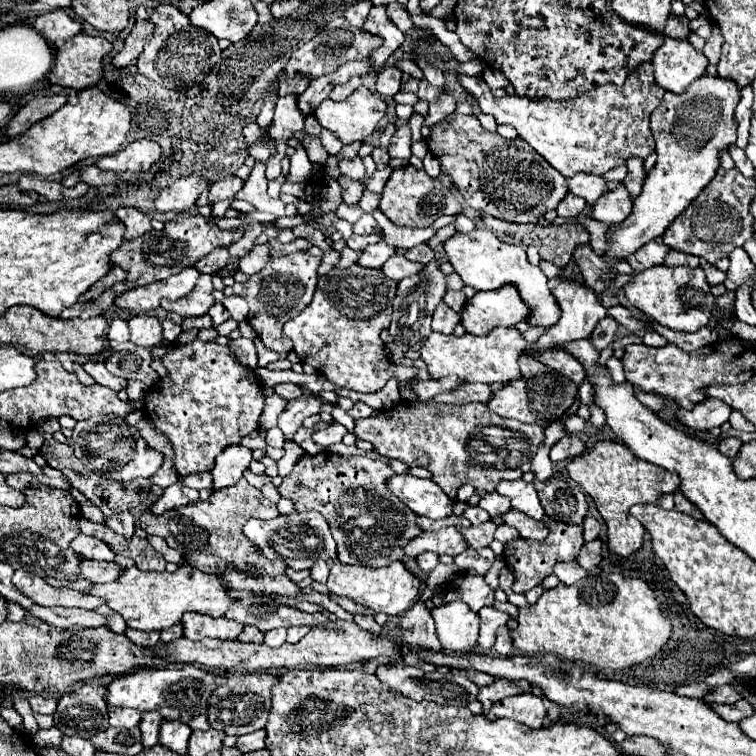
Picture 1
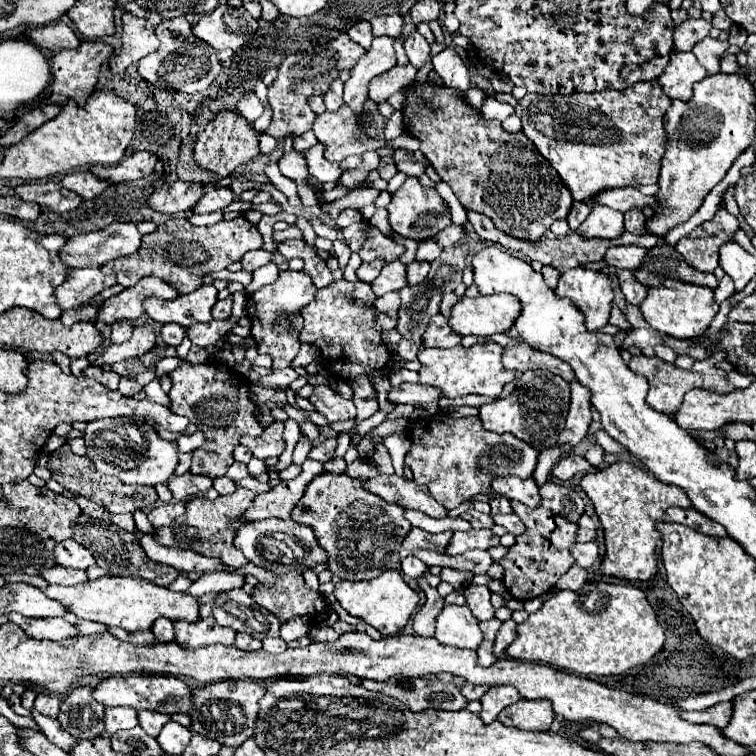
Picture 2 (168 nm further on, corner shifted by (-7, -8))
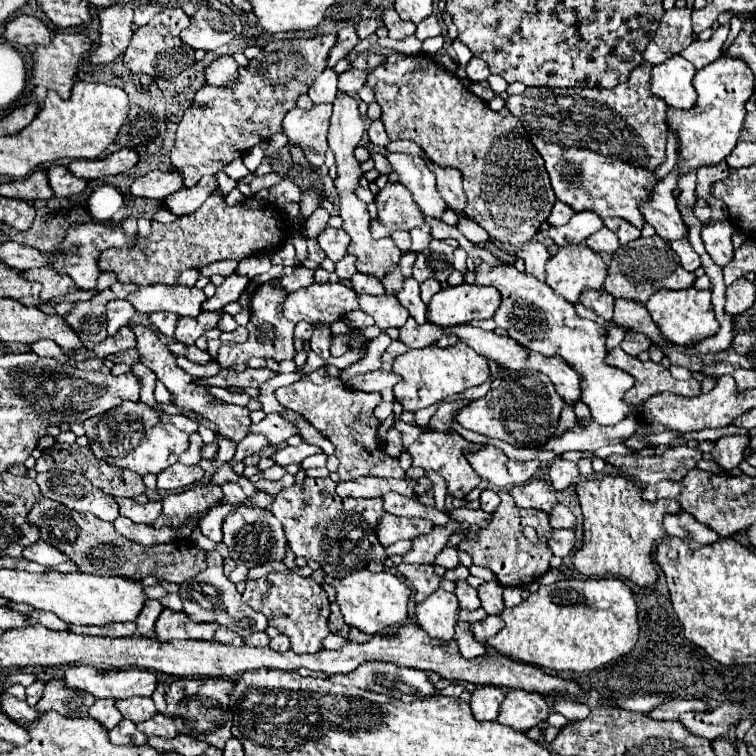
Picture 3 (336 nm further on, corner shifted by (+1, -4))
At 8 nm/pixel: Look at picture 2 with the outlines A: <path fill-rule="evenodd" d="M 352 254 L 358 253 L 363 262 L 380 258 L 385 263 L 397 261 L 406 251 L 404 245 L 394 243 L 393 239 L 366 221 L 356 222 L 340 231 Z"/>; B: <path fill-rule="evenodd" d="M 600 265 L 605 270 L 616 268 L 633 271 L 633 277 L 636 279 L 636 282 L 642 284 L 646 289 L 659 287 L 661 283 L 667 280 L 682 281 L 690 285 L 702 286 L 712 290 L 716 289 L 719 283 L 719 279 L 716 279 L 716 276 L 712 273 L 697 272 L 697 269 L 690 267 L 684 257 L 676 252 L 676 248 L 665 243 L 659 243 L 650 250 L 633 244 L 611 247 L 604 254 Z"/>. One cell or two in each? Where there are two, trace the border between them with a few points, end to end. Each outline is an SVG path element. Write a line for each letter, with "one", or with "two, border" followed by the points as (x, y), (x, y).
A: two, border (368, 224), (364, 228), (364, 239), (358, 253)
B: two, border (648, 250), (639, 264), (632, 270)

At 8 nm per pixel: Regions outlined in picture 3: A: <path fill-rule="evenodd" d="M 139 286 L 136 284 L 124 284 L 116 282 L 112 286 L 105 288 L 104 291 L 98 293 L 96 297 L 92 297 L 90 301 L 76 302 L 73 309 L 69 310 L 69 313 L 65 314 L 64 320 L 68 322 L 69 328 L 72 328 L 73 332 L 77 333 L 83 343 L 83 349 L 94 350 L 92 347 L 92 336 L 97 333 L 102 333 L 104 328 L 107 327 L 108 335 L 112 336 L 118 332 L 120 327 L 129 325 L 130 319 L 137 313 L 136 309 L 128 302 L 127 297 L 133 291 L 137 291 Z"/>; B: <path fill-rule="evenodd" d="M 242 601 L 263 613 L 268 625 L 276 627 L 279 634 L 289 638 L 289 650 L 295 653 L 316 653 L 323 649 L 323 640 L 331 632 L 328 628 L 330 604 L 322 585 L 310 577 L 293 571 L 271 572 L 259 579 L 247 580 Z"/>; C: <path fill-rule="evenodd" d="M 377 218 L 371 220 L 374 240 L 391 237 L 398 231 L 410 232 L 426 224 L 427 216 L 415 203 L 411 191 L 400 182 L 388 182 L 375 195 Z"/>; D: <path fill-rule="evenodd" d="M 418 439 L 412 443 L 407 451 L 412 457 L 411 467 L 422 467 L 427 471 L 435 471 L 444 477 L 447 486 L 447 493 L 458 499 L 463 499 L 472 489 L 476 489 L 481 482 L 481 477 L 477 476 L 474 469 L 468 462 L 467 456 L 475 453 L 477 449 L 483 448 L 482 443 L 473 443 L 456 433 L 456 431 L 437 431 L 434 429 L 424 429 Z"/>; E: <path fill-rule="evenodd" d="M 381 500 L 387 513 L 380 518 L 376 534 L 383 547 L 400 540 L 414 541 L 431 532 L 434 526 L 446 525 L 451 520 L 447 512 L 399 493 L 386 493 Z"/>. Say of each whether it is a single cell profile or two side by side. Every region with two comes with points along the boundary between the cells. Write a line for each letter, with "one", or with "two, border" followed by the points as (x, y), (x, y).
A: two, border (126, 300), (124, 298), (113, 299), (107, 304), (104, 314), (104, 324), (106, 326)
B: one
C: one
D: one
E: two, border (387, 513), (427, 519), (434, 525)

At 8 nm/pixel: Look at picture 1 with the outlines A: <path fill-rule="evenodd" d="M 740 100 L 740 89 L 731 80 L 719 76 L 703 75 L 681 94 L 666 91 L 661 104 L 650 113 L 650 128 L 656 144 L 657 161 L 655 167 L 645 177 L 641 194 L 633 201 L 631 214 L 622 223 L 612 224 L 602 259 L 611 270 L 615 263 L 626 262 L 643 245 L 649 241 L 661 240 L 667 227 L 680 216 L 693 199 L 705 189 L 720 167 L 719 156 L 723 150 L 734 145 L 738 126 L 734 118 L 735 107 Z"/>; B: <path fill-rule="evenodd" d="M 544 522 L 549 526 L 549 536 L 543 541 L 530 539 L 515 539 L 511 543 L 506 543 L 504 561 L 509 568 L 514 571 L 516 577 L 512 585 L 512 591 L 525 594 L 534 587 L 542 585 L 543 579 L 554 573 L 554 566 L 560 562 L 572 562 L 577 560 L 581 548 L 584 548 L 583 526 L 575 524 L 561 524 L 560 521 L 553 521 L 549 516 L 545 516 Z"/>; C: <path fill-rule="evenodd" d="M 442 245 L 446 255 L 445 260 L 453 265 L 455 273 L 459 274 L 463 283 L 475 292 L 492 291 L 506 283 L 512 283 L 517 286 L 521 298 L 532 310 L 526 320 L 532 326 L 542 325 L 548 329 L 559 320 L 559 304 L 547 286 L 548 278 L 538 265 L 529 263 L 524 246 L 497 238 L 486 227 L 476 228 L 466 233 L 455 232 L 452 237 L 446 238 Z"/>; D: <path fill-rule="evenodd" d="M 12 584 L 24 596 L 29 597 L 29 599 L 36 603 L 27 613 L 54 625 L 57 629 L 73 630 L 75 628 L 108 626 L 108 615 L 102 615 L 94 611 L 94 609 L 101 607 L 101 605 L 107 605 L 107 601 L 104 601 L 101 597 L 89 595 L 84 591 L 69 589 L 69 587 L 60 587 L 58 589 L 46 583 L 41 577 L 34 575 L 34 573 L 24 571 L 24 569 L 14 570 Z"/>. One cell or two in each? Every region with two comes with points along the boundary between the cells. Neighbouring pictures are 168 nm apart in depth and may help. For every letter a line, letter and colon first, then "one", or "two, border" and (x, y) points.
A: one
B: one
C: one
D: two, border (36, 604), (71, 606), (93, 610)

